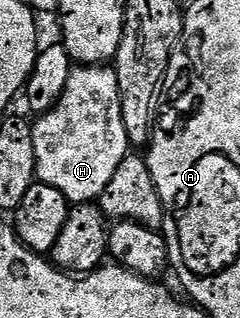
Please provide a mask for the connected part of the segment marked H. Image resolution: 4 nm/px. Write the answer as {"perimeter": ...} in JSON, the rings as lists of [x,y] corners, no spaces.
{"perimeter":[[[88,64],[72,67],[65,94],[51,111],[42,113],[33,124],[33,146],[35,147],[35,174],[38,183],[61,190],[72,205],[98,201],[103,191],[113,182],[117,166],[129,155],[129,141],[125,130],[125,118],[121,114],[121,90],[114,67]]]}

